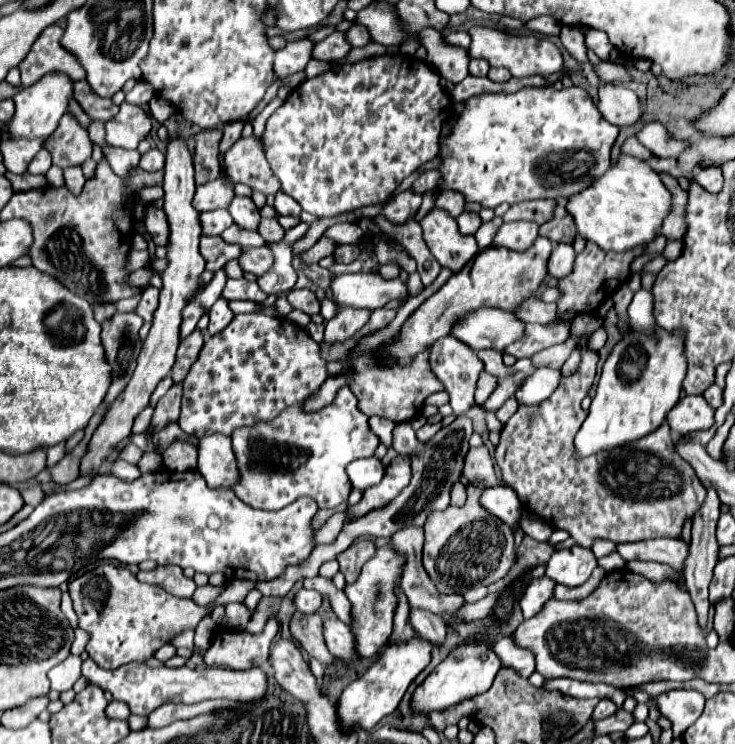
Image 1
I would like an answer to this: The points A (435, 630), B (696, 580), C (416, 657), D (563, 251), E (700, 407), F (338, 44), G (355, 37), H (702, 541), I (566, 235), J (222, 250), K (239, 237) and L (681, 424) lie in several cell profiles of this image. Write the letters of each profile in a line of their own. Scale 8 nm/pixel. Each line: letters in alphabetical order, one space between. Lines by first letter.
A
B H
C
D
E L
F
G
I
J
K

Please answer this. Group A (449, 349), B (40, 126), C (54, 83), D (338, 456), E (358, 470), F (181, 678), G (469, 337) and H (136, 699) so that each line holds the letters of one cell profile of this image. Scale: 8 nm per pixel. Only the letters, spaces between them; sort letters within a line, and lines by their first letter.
A
B C
D
E
F H
G

